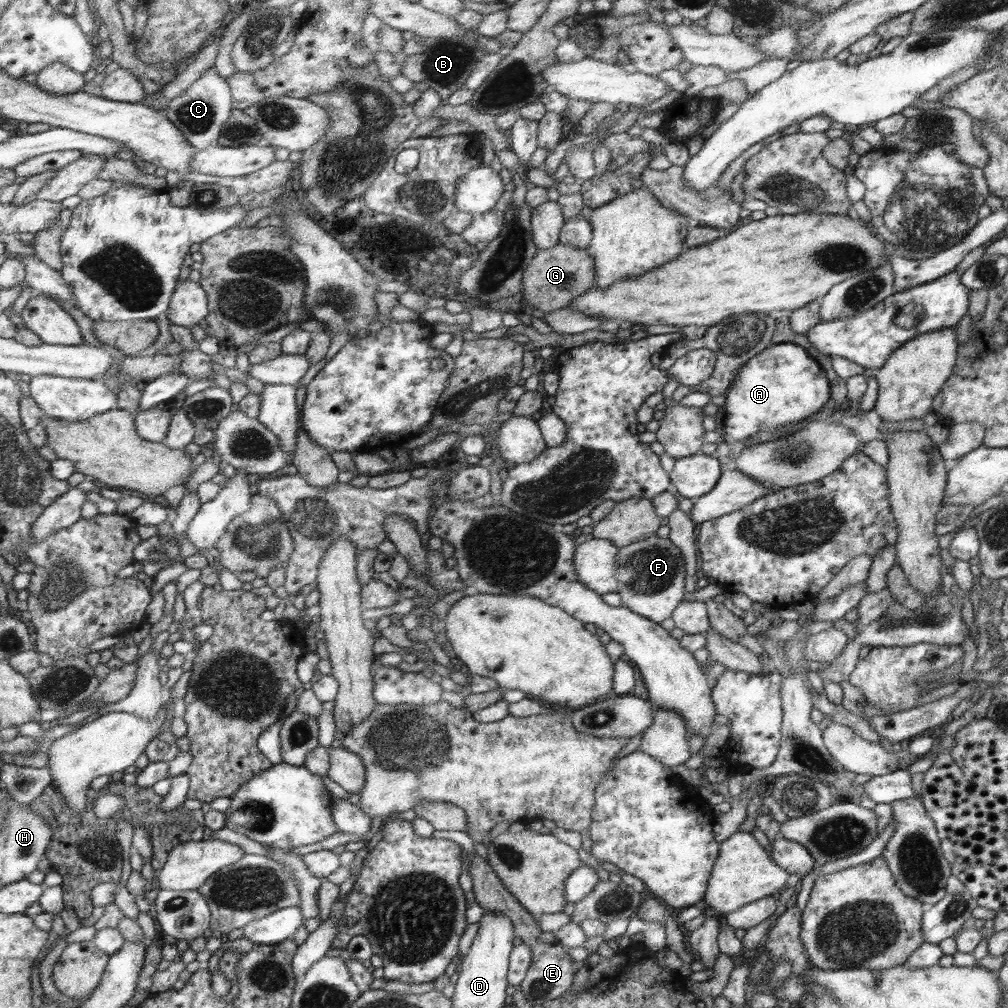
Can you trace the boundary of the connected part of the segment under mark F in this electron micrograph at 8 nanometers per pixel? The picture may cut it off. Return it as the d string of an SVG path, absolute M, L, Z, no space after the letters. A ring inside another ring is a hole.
M648 535L626 546L612 544L611 540L592 538L576 547L575 570L580 580L600 595L618 592L625 608L657 624L670 618L684 596L687 569L683 552L668 537Z

